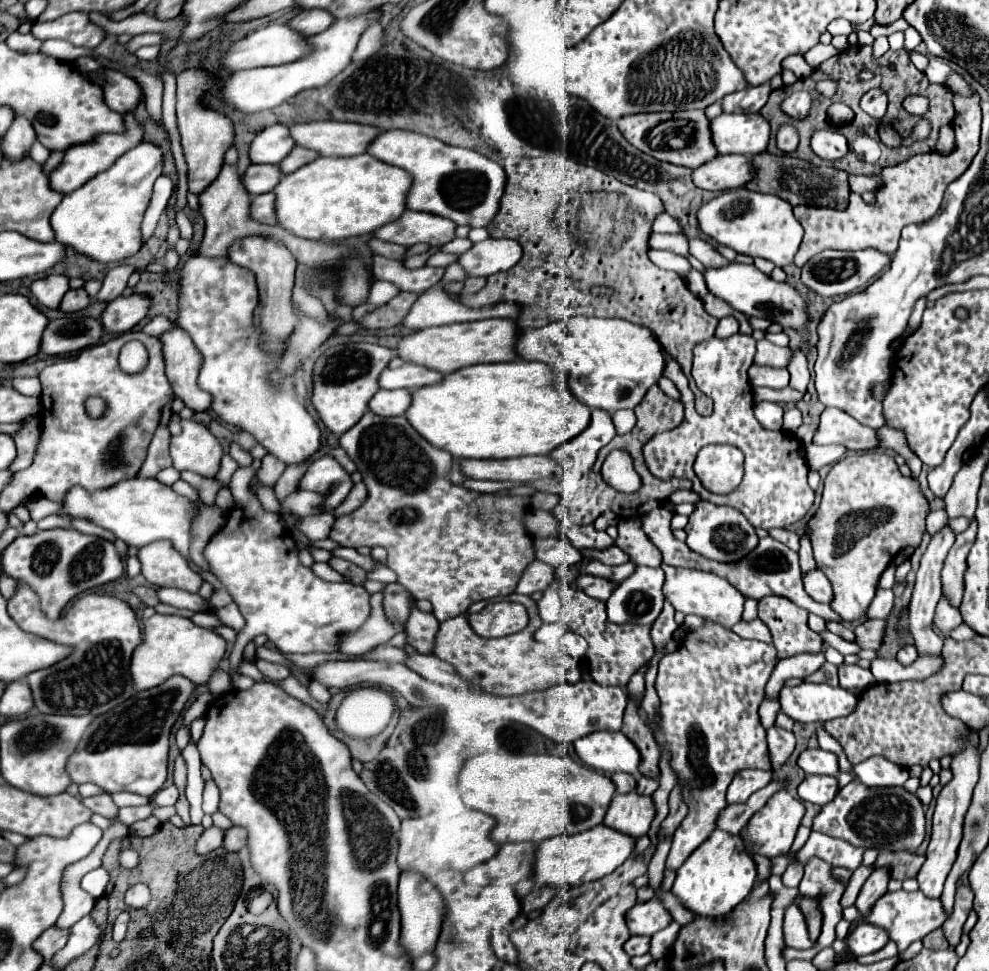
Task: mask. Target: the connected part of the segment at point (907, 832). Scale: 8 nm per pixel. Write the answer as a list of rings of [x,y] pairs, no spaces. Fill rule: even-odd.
[[[858,779],[842,787],[834,801],[814,817],[814,831],[840,837],[852,845],[866,845],[892,851],[916,851],[924,839],[924,807],[904,787],[866,787]]]

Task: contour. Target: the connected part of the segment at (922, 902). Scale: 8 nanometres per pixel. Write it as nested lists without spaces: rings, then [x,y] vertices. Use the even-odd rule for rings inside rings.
[[[904,889],[896,891],[896,893],[886,893],[882,895],[872,909],[868,911],[868,915],[862,915],[854,905],[844,909],[844,919],[854,923],[854,921],[864,921],[864,923],[872,923],[878,925],[882,929],[888,931],[890,939],[898,945],[898,951],[902,953],[904,949],[908,949],[910,943],[924,939],[924,935],[928,935],[930,931],[938,929],[944,921],[946,921],[946,913],[942,909],[942,903],[938,899],[928,899],[922,895],[922,891],[914,891],[914,893],[906,893]]]

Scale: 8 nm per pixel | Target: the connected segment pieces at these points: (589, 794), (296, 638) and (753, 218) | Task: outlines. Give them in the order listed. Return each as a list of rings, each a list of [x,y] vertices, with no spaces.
[[[510,751],[470,757],[460,771],[458,789],[466,807],[496,819],[490,839],[498,845],[516,841],[540,843],[556,835],[588,831],[602,823],[616,793],[608,777],[572,759]]]
[[[248,467],[238,469],[232,475],[230,491],[234,497],[234,509],[228,515],[226,525],[210,539],[204,549],[204,557],[210,565],[210,573],[220,579],[226,591],[232,595],[240,613],[246,619],[244,629],[238,633],[234,649],[230,653],[230,677],[238,674],[244,647],[258,635],[266,635],[282,653],[336,653],[342,635],[358,631],[370,615],[370,593],[362,585],[330,583],[314,575],[310,567],[304,567],[298,559],[298,549],[290,537],[280,513],[266,511],[260,499],[248,487]]]
[[[730,189],[704,203],[698,209],[698,229],[720,245],[734,249],[738,255],[762,257],[772,261],[776,267],[792,263],[804,235],[802,225],[792,215],[790,203],[780,197],[748,189]]]

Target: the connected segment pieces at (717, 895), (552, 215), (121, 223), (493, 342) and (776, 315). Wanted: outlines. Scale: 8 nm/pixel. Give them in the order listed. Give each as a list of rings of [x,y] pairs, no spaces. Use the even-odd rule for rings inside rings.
[[[716,829],[676,871],[672,893],[694,915],[720,917],[730,913],[738,903],[746,899],[756,881],[754,859],[746,853],[744,841],[738,835]]]
[[[504,159],[502,167],[508,175],[508,183],[498,217],[494,217],[494,225],[488,225],[488,231],[492,237],[516,239],[522,245],[524,255],[512,269],[490,275],[484,289],[470,295],[458,295],[458,301],[466,307],[482,307],[500,301],[522,303],[524,311],[518,319],[520,329],[542,327],[544,323],[576,315],[618,317],[636,325],[646,325],[662,344],[664,351],[682,365],[690,381],[690,389],[694,389],[696,383],[691,375],[693,349],[696,343],[714,337],[718,319],[704,311],[702,301],[686,289],[686,283],[678,273],[656,267],[646,255],[650,221],[654,221],[658,213],[662,213],[662,201],[658,201],[654,193],[624,185],[614,177],[596,171],[596,177],[592,181],[592,191],[596,191],[594,201],[602,205],[606,203],[606,207],[596,209],[600,213],[594,217],[600,217],[600,221],[594,219],[594,239],[590,239],[590,245],[582,241],[582,245],[598,249],[592,251],[582,247],[572,235],[558,229],[556,211],[548,209],[546,217],[526,217],[526,201],[530,197],[530,187],[540,187],[540,165],[536,167],[534,159]],[[598,193],[612,193],[614,201],[610,201],[610,197],[598,197]],[[618,205],[626,209],[624,215]],[[620,217],[626,217],[626,225],[630,225],[630,229],[622,233],[622,241],[618,241],[618,245],[604,245],[604,237],[602,241],[598,239],[602,231],[606,231],[608,235],[608,231],[612,229],[624,229],[624,221],[612,221]],[[592,285],[612,287],[618,291],[618,295],[594,296],[591,293]]]
[[[142,141],[134,149],[126,151],[110,169],[98,173],[76,191],[64,195],[50,221],[56,231],[56,241],[62,241],[66,247],[84,253],[94,261],[110,263],[128,259],[142,247],[142,215],[148,207],[152,185],[162,171],[164,155],[158,145]]]
[[[484,319],[484,321],[474,321],[474,323],[454,323],[446,327],[420,329],[402,337],[402,341],[396,347],[396,355],[408,363],[424,365],[442,375],[448,375],[474,363],[514,361],[516,335],[518,335],[518,327],[510,319]]]
[[[732,261],[722,267],[706,267],[704,269],[704,281],[708,291],[732,305],[736,311],[742,311],[750,317],[764,317],[772,323],[780,323],[784,329],[796,329],[798,333],[806,331],[808,325],[808,313],[804,309],[804,299],[796,293],[794,287],[788,283],[776,283],[768,275],[760,273],[754,265]]]

